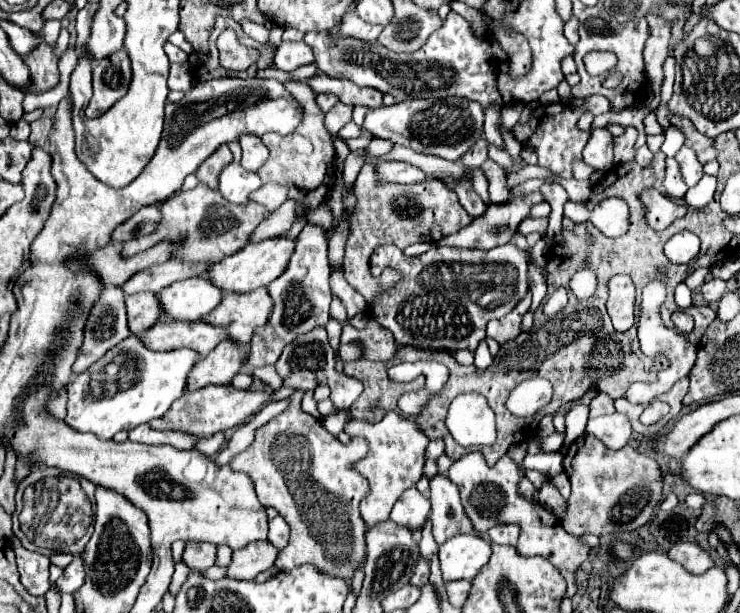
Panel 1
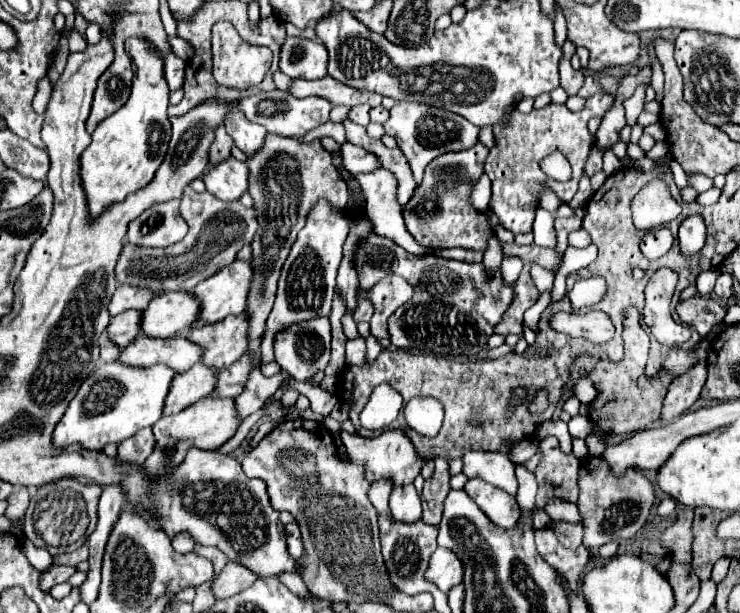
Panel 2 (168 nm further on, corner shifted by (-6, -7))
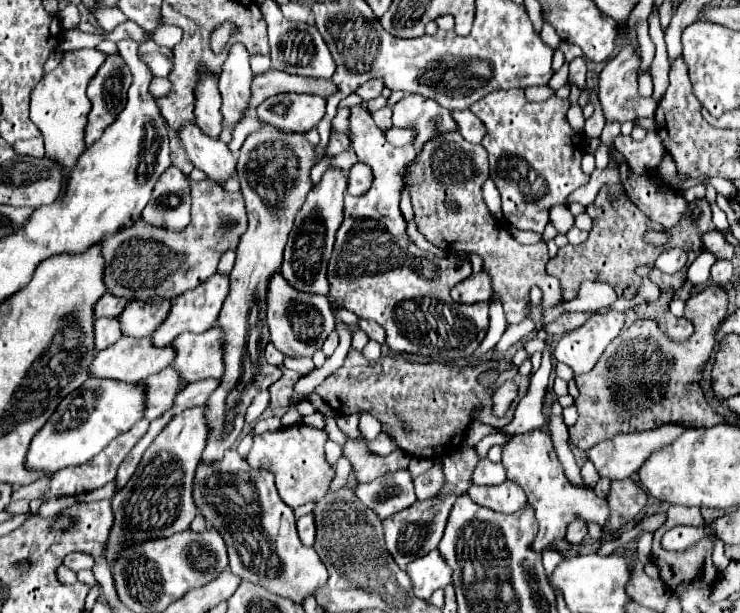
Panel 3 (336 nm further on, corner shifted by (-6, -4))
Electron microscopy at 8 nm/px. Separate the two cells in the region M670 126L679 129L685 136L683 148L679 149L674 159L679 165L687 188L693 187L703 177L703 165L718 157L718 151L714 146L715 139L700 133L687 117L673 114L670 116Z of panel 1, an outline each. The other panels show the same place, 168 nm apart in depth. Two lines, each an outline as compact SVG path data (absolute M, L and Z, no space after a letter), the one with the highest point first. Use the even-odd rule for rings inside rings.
M673 114L670 116L670 126L676 127L676 129L679 129L683 133L683 136L685 136L685 146L694 151L699 163L705 165L717 159L718 151L715 150L715 139L707 137L704 133L700 133L690 119Z
M683 144L683 148L679 149L674 159L679 165L683 182L687 184L687 188L697 185L704 172L703 165L697 160L694 151Z

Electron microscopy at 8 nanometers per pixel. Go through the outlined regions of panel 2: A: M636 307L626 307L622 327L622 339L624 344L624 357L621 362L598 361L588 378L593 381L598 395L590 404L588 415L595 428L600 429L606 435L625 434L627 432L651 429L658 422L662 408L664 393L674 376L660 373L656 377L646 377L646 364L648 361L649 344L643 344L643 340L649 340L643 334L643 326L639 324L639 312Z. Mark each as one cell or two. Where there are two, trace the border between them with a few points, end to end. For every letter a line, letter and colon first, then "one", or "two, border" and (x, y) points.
A: one

